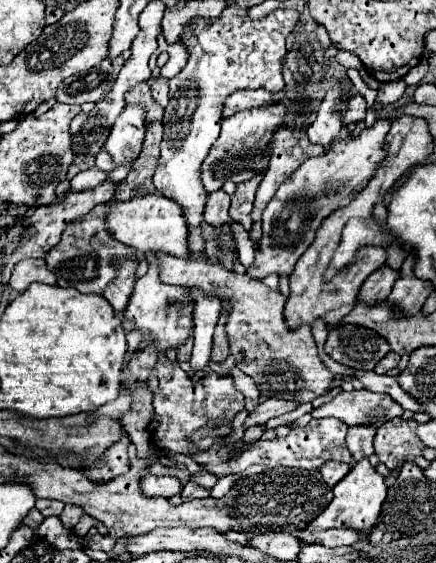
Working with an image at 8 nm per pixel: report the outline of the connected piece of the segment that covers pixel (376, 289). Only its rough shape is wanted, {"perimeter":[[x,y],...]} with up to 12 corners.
{"perimeter":[[391,266],[377,268],[361,286],[359,298],[387,298],[401,276]]}

